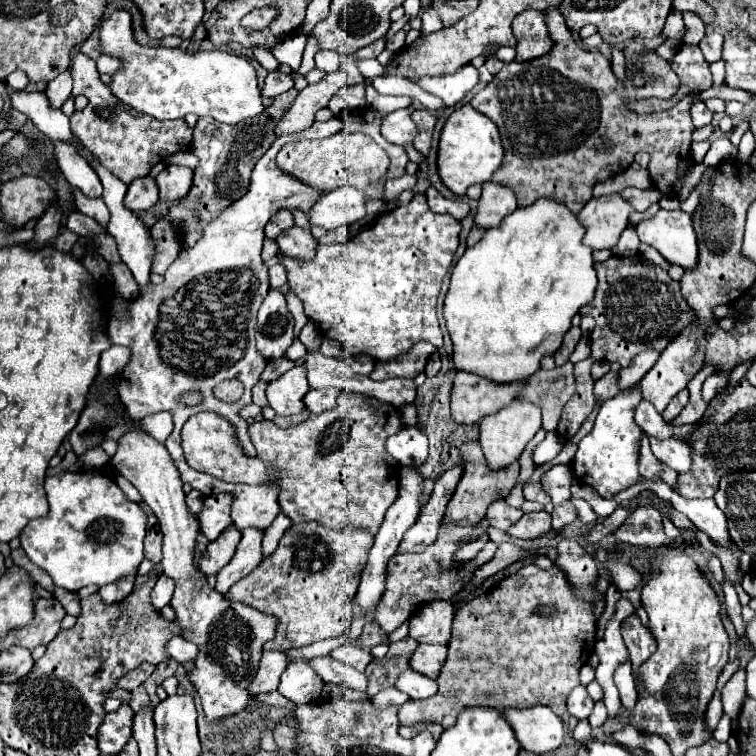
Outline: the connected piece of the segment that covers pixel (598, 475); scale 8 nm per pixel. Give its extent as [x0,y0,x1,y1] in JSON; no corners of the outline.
[572,388,642,498]

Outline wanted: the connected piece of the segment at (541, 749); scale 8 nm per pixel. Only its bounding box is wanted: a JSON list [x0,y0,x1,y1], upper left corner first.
[506,706,566,754]

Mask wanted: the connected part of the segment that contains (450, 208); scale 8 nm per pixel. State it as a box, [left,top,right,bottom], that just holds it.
[426,186,470,220]

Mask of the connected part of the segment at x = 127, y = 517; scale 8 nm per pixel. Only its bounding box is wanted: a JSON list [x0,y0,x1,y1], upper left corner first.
[20,472,146,592]

